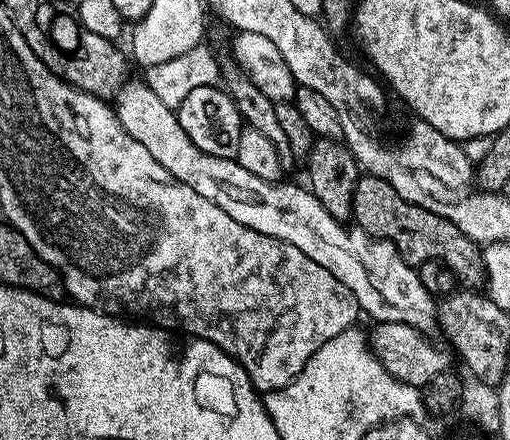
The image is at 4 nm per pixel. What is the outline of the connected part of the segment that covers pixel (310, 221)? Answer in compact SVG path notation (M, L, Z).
M124 83L114 97L115 114L124 130L133 134L133 138L137 138L137 142L141 142L141 146L145 146L145 150L149 150L149 154L153 154L153 158L157 158L157 162L161 162L161 166L165 166L165 170L169 170L169 174L173 174L173 178L193 186L193 190L197 190L197 194L201 194L201 198L209 198L209 202L213 202L213 206L221 206L221 210L225 210L225 214L229 214L229 218L233 218L233 222L241 222L241 226L249 226L249 230L257 230L257 234L265 234L269 238L289 242L289 246L297 246L297 250L301 250L301 254L305 254L305 258L313 258L313 262L317 262L317 266L329 270L329 274L333 274L333 278L337 278L337 282L341 282L341 286L347 287L355 295L360 313L367 315L368 312L373 318L372 321L381 324L389 322L408 324L424 334L436 331L436 297L431 296L429 291L425 290L416 269L403 261L401 254L390 242L376 240L374 236L368 236L367 233L362 232L358 226L348 226L333 218L333 214L329 214L329 210L325 210L325 206L321 206L321 202L317 202L310 187L304 186L302 183L300 183L301 185L283 184L284 182L257 178L257 174L249 174L249 170L245 170L245 166L241 166L236 159L217 158L213 154L205 154L200 148L193 146L193 142L185 134L185 130L181 130L176 109L165 106L165 102L161 102L161 98L157 98L157 94L153 94L153 90L147 83L131 83Z

